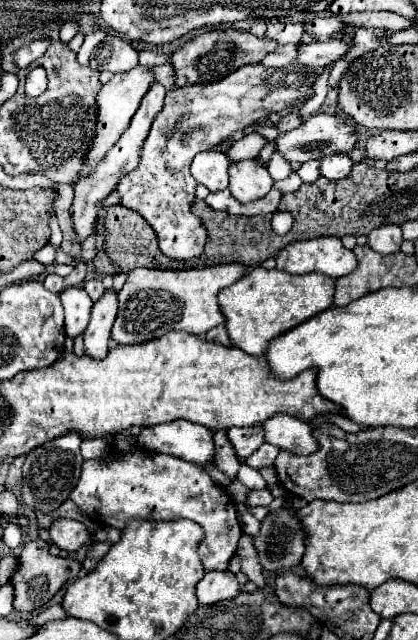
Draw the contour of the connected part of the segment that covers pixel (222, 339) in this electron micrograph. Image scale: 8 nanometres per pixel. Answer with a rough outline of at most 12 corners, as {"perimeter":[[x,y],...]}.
{"perimeter":[[218,325],[206,333],[208,341],[232,345],[226,325]]}

